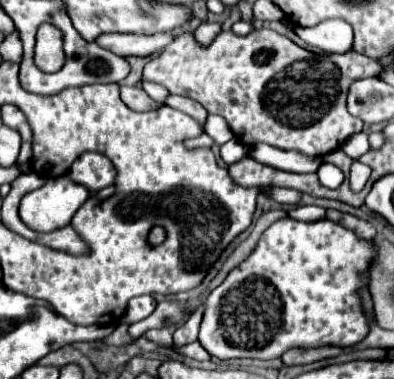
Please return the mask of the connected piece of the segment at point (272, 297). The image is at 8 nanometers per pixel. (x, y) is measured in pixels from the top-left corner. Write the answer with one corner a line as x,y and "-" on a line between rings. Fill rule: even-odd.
282,218
274,222
260,238
256,250
240,266
230,270
224,282
204,300
198,342
216,358
280,358
292,346
350,346
360,342
368,330
356,290
368,284
368,266
374,256
374,244
356,238
350,230
330,222
304,222

